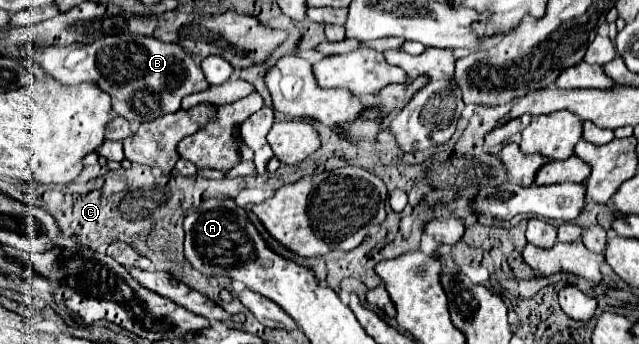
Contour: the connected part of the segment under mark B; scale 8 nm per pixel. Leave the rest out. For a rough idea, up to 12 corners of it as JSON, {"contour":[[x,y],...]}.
{"contour":[[142,35],[30,55],[62,85],[96,83],[128,121],[208,89],[192,55]]}

